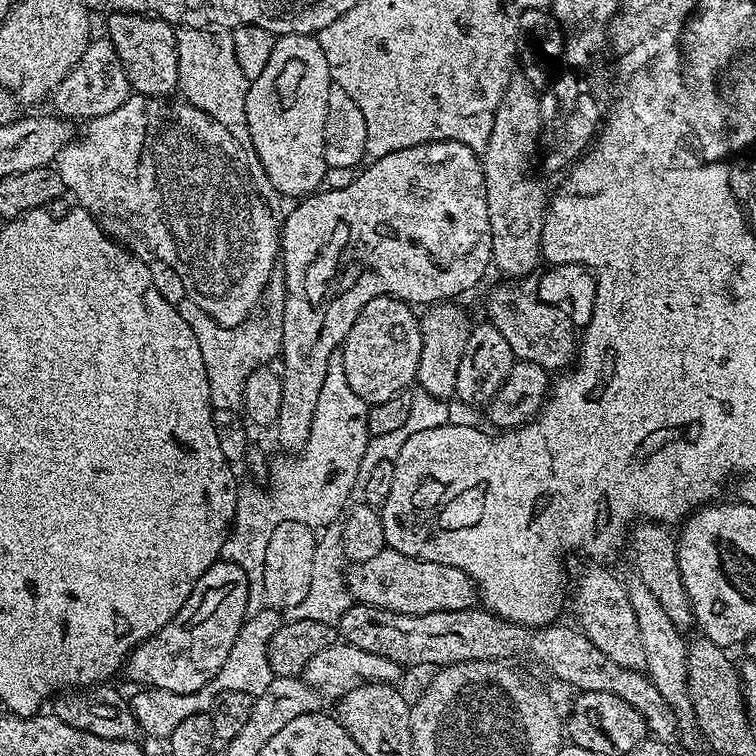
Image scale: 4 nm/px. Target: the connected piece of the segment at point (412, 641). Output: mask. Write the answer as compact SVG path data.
M352 602L349 608L344 614L342 614L338 623L338 636L341 641L350 646L356 646L361 650L370 651L373 654L382 655L384 658L390 658L394 662L401 666L408 666L408 664L436 664L435 666L443 666L445 664L457 664L458 662L474 662L475 660L498 660L501 662L515 661L515 656L529 656L536 664L541 664L550 675L556 680L561 680L564 684L569 684L570 687L576 688L580 692L605 692L606 694L614 694L618 698L622 698L626 702L630 702L630 706L634 706L634 710L638 710L638 714L642 714L642 718L648 723L649 733L655 739L665 742L675 741L676 736L676 723L678 723L678 717L674 709L668 705L666 698L662 698L662 694L658 694L658 686L654 686L654 682L644 672L638 672L636 670L626 670L626 666L618 666L618 662L613 662L612 659L606 658L606 654L602 654L602 650L598 650L598 646L594 646L594 642L590 642L590 638L586 638L583 632L577 630L575 627L567 628L566 625L560 624L561 622L553 622L543 626L529 626L526 624L515 624L509 620L502 620L494 613L485 610L480 606L473 606L466 610L450 610L449 612L435 612L434 614L418 614L417 616L411 616L410 614L398 614L397 612L391 612L390 610L382 610L381 608L375 608L369 604L358 604Z

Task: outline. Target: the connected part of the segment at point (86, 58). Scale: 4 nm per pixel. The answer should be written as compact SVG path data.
M107 38L89 39L86 50L77 64L62 78L62 82L52 92L50 103L61 117L73 122L87 122L118 110L130 95L126 70L114 50L112 41Z

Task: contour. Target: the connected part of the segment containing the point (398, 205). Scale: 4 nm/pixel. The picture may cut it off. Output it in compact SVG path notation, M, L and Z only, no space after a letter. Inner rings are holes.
M432 140L432 141L430 141L430 143L428 143L428 144L419 144L419 145L418 145L418 146L410 146L410 147L409 147L409 148L407 148L407 149L406 149L406 150L398 150L398 151L397 151L397 152L395 152L395 153L394 153L394 154L386 154L386 155L385 155L385 156L383 156L383 157L382 157L382 158L378 158L378 159L377 159L377 160L372 160L372 161L371 161L371 163L369 163L369 164L368 164L368 165L367 165L367 166L364 166L364 167L361 167L361 168L360 168L360 169L359 169L359 171L357 171L357 172L356 172L356 173L355 173L355 175L353 175L353 178L352 178L352 181L351 181L351 182L350 182L350 186L342 186L342 187L341 187L341 188L329 188L329 189L327 189L327 190L317 190L317 191L315 191L315 192L313 192L313 193L312 193L312 195L311 195L311 196L305 196L305 197L303 197L303 199L301 199L301 200L300 200L300 201L299 201L299 202L296 202L296 203L293 203L293 204L292 204L292 205L291 205L291 207L289 207L289 209L288 209L288 216L287 216L287 217L285 217L285 218L284 218L284 219L283 219L283 220L282 220L282 223L281 223L281 224L280 224L280 225L279 225L279 228L278 228L278 229L279 229L279 233L280 233L280 249L279 249L279 255L278 255L278 256L279 256L279 259L280 259L280 260L281 260L281 261L282 261L282 269L283 269L283 271L284 271L284 278L285 278L285 308L284 308L284 313L283 313L283 314L282 314L282 318L281 318L281 348L280 348L280 353L279 353L279 355L280 355L280 356L281 356L281 357L282 357L282 361L283 361L283 360L284 360L284 368L283 368L283 367L282 367L282 375L281 375L281 377L280 377L280 381L281 381L281 382L282 382L282 410L281 410L281 411L280 411L280 417L279 417L279 418L277 418L277 419L276 419L276 422L275 422L275 427L276 427L276 428L277 428L277 429L279 429L279 428L280 428L280 444L281 444L281 446L282 446L282 447L284 447L284 448L289 448L289 450L290 450L290 451L289 451L289 453L292 453L292 454L298 454L298 453L300 453L300 452L301 452L301 450L303 450L303 449L304 449L304 446L305 446L305 444L306 444L306 442L307 442L307 441L308 441L308 438L309 438L309 436L310 436L310 426L311 426L311 425L312 425L312 419L313 419L313 418L314 418L314 406L318 406L318 393L319 393L319 392L321 392L321 390L322 390L322 382L326 382L326 378L327 378L327 377L328 377L328 375L327 375L327 374L326 374L326 366L327 366L327 365L328 365L328 363L329 363L329 362L330 362L330 354L334 354L334 353L335 353L335 352L340 352L340 351L341 351L341 348L342 348L342 345L343 345L343 343L344 343L344 340L345 340L345 338L346 338L346 337L348 337L348 335L349 335L349 334L350 334L350 326L354 326L354 322L355 322L355 321L356 321L356 319L357 319L357 318L358 318L358 314L362 314L362 310L363 310L363 309L364 309L364 307L365 307L365 306L366 306L366 302L374 302L374 298L378 298L378 297L379 297L379 296L393 296L393 297L394 297L394 298L398 298L398 299L399 299L399 300L404 300L404 301L405 301L405 302L407 302L407 303L408 303L408 304L410 304L410 305L413 305L413 306L421 306L421 305L420 305L420 304L424 304L424 305L423 305L423 306L433 306L433 305L436 305L436 304L438 304L438 303L439 303L439 302L448 302L448 301L451 301L451 300L452 300L452 299L453 299L453 298L458 298L458 297L454 297L454 296L460 296L460 295L462 295L462 294L463 294L463 292L468 292L468 291L470 291L470 290L471 290L471 288L472 288L472 287L474 287L474 286L475 286L475 284L476 284L476 283L478 283L478 282L479 282L479 280L480 280L480 279L482 279L482 278L483 278L483 276L484 276L484 275L486 275L486 274L487 274L487 272L488 272L488 268L489 268L489 272L490 272L490 265L491 265L491 264L492 264L492 239L491 239L491 238L490 238L490 210L486 210L486 182L485 182L485 181L484 181L484 166L483 166L483 163L482 163L482 160L481 160L481 157L480 157L480 156L479 156L479 155L478 155L478 154L477 154L477 152L475 152L475 151L474 151L474 150L470 150L470 146L466 146L466 145L465 145L465 144L463 144L463 143L462 143L462 142L454 142L454 141L453 141L453 140Z

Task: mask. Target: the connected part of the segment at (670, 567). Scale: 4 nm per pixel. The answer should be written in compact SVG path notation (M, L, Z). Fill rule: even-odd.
M641 519L639 522L633 523L630 528L630 548L632 544L632 556L636 559L636 564L640 567L639 583L646 586L646 590L650 590L650 594L654 594L654 598L658 598L658 602L662 602L662 610L666 610L670 622L674 622L674 626L681 630L687 630L693 627L694 617L692 614L692 603L686 594L686 586L682 582L682 574L678 566L678 554L676 546L678 543L674 532L671 532L669 525L664 522L654 520Z

